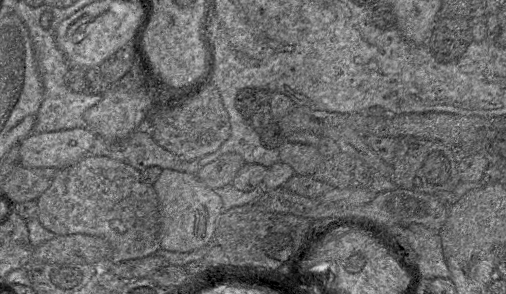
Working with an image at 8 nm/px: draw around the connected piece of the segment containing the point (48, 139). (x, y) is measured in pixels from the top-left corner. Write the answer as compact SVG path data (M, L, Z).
M89 128L32 132L20 141L18 163L26 168L71 166L89 153L96 136Z

